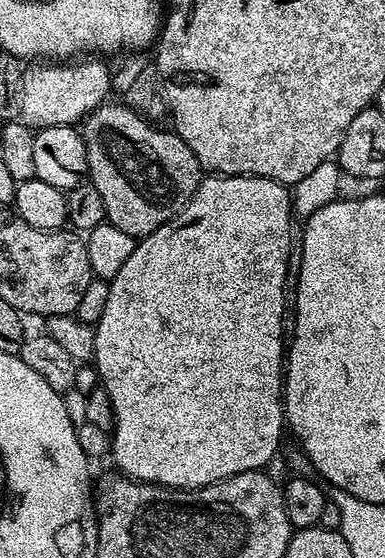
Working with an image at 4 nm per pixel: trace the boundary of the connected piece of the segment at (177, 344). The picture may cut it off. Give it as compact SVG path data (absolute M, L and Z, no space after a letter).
M222 175L219 177L201 178L200 187L194 193L194 197L170 220L166 225L154 229L154 233L143 236L137 242L134 253L122 269L108 283L108 296L106 297L106 309L102 309L102 317L96 324L96 336L94 337L94 366L100 375L100 386L110 397L110 405L114 409L114 421L110 438L112 438L112 459L117 463L119 470L130 479L136 479L139 483L159 483L162 487L171 487L174 491L198 491L200 488L217 483L223 479L234 477L238 473L247 471L259 471L267 468L268 462L276 455L280 447L280 438L286 435L286 420L284 418L284 377L286 374L286 323L284 327L284 310L286 304L282 297L282 281L286 281L287 254L290 251L291 227L294 224L294 210L292 196L289 188L283 183L273 179L263 179L257 175Z

